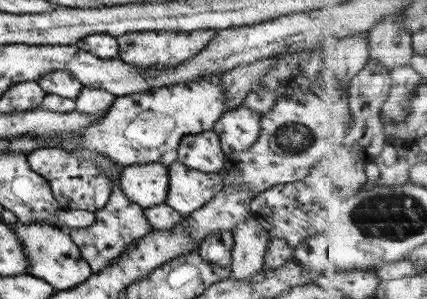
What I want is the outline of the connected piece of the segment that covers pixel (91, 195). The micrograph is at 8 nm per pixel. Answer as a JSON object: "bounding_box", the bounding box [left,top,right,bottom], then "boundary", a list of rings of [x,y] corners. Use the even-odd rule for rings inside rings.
{"bounding_box":[26,147,117,212],"boundary":[[[54,147],[31,150],[26,158],[29,168],[45,179],[51,189],[52,197],[63,209],[94,212],[103,208],[111,190],[110,180],[117,179],[117,177],[108,178],[89,159],[83,159],[81,155],[79,157],[71,155]]]}

